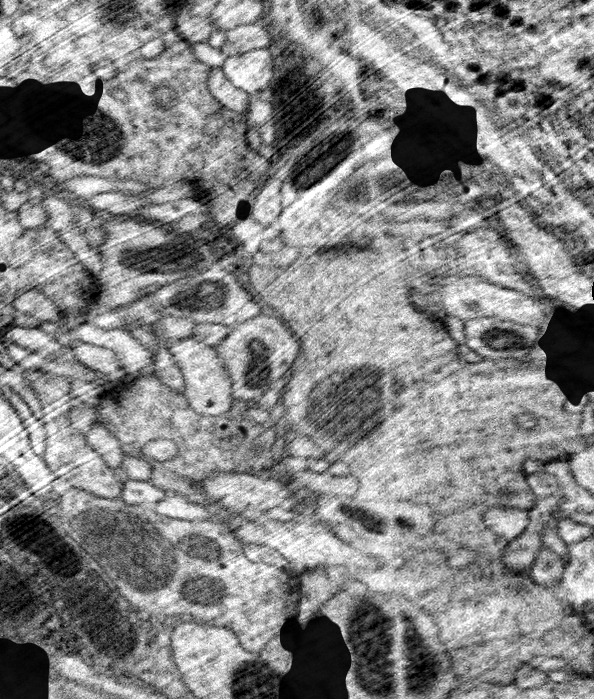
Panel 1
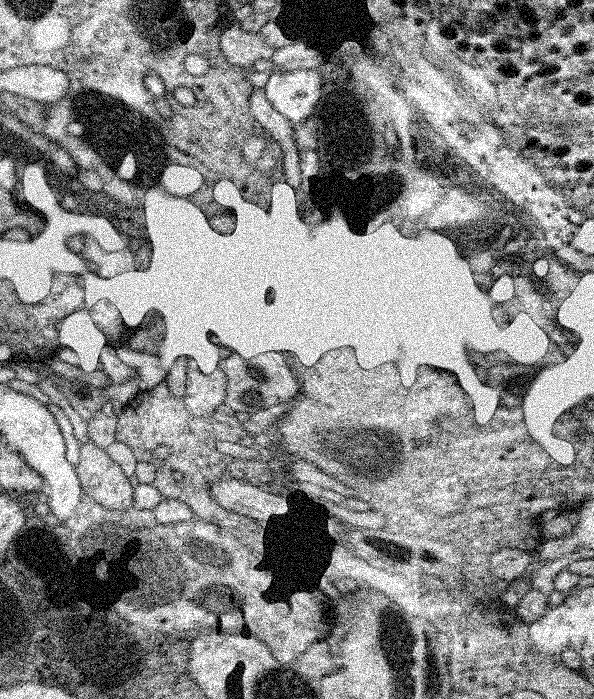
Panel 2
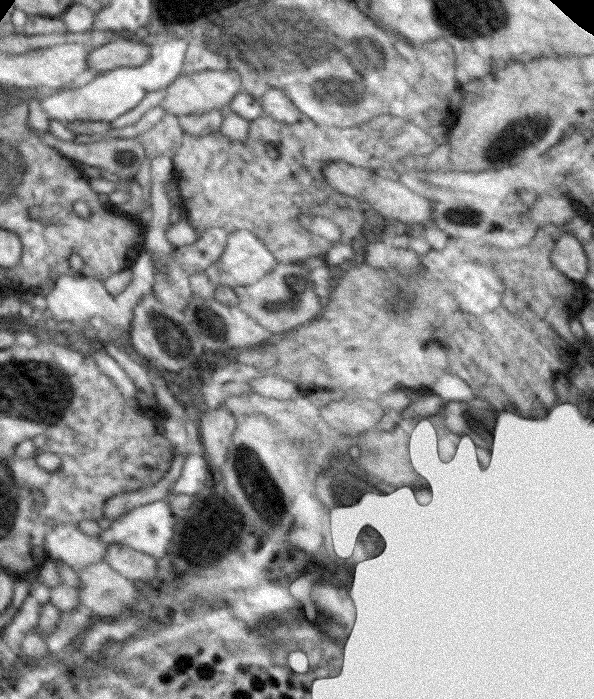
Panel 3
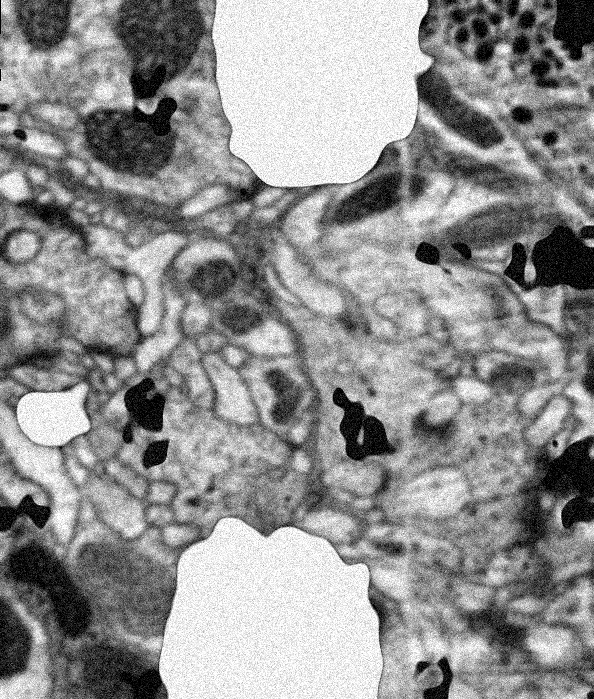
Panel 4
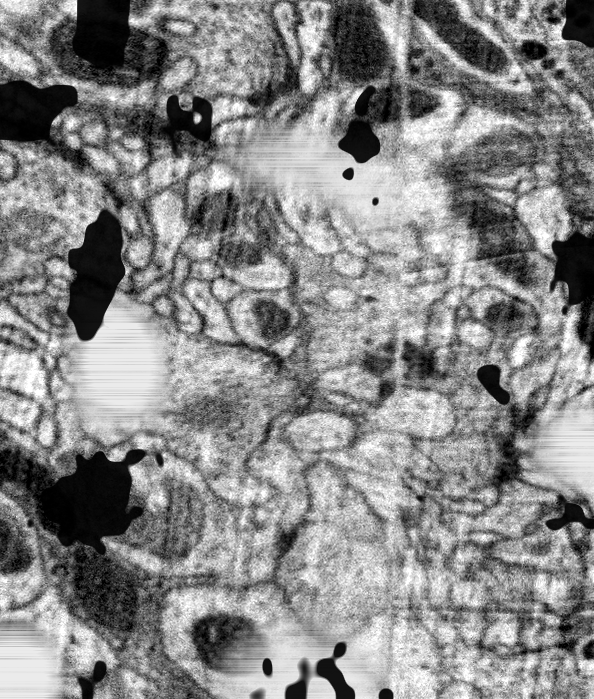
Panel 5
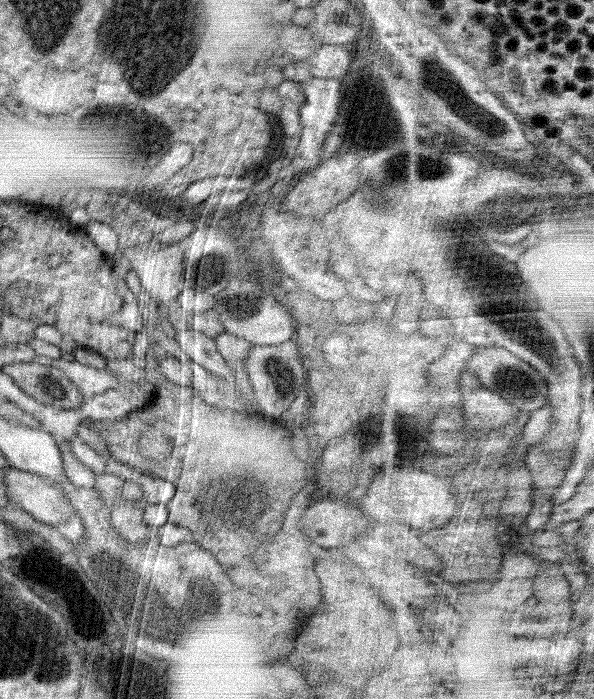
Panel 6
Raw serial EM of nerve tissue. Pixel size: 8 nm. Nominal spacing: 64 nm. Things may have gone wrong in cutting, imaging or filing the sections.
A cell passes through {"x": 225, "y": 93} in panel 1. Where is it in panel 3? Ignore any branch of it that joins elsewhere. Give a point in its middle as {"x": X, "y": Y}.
{"x": 120, "y": 504}

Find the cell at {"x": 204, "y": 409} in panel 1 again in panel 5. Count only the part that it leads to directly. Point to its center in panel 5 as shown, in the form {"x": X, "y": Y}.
{"x": 217, "y": 328}

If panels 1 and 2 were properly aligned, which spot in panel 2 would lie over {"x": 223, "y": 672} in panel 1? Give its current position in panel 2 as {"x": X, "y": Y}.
{"x": 249, "y": 681}

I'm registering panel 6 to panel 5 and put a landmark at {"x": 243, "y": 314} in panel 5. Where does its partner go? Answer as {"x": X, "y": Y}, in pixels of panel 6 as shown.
{"x": 255, "y": 376}

